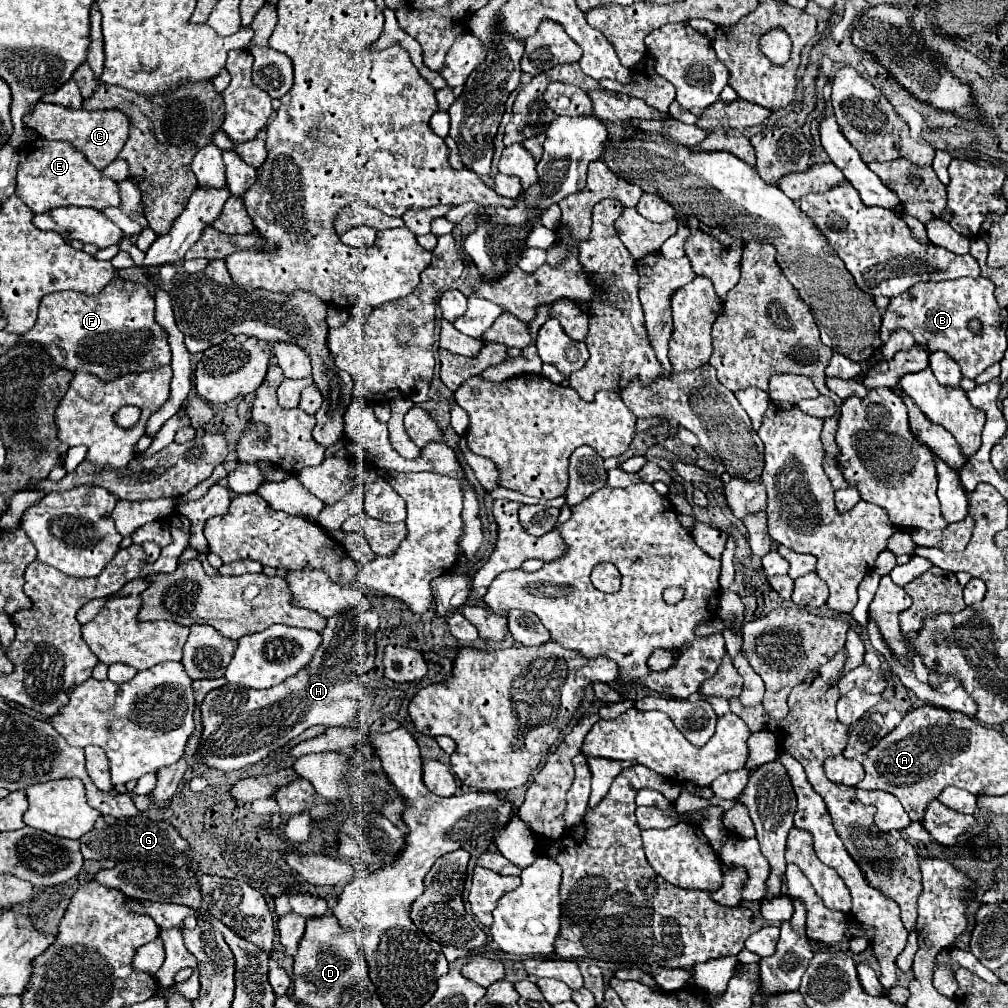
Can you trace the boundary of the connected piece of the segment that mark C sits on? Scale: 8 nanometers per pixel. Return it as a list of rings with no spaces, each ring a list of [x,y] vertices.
[[[37,104],[37,108],[31,112],[31,116],[25,118],[27,126],[33,128],[39,136],[47,140],[63,140],[75,146],[77,152],[81,152],[97,170],[103,170],[107,164],[111,164],[121,148],[127,142],[129,136],[129,118],[119,110],[95,110],[89,112],[85,108],[73,110],[63,108],[57,104]]]

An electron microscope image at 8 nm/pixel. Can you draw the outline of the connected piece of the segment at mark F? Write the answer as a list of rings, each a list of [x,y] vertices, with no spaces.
[[[113,278],[107,288],[95,296],[85,296],[81,292],[55,292],[45,296],[39,306],[37,324],[19,338],[19,344],[39,344],[51,356],[53,366],[69,368],[73,374],[93,374],[101,382],[111,382],[125,374],[147,372],[171,362],[167,332],[155,320],[153,296],[143,284],[123,278]]]

